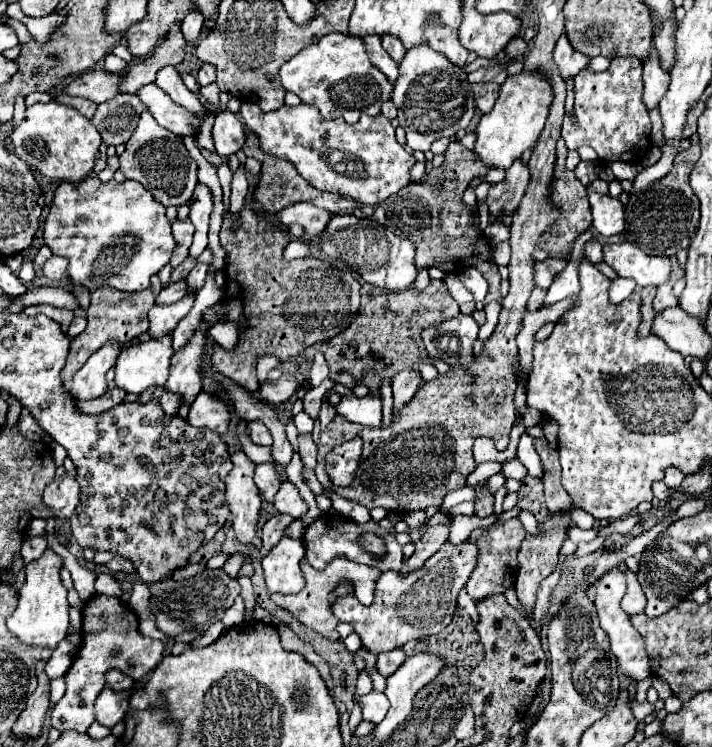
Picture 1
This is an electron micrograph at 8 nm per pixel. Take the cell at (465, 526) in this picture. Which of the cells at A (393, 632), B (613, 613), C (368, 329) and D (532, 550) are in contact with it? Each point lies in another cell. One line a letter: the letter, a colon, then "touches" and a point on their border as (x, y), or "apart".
A: touches (455, 545)
B: apart
C: apart
D: apart

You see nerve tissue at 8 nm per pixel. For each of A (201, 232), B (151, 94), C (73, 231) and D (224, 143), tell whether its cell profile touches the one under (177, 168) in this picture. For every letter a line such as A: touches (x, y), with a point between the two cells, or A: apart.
A: touches (192, 193)
B: touches (161, 125)
C: touches (148, 190)
D: apart

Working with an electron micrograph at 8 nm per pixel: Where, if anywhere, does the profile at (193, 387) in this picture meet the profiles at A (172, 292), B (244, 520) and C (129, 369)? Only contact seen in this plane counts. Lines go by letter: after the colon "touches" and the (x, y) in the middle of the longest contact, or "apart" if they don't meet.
A: apart
B: apart
C: touches (168, 369)

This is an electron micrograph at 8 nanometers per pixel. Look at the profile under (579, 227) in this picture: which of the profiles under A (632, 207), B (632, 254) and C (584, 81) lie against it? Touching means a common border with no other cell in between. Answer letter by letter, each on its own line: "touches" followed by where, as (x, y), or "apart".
A: apart
B: apart
C: touches (565, 144)

